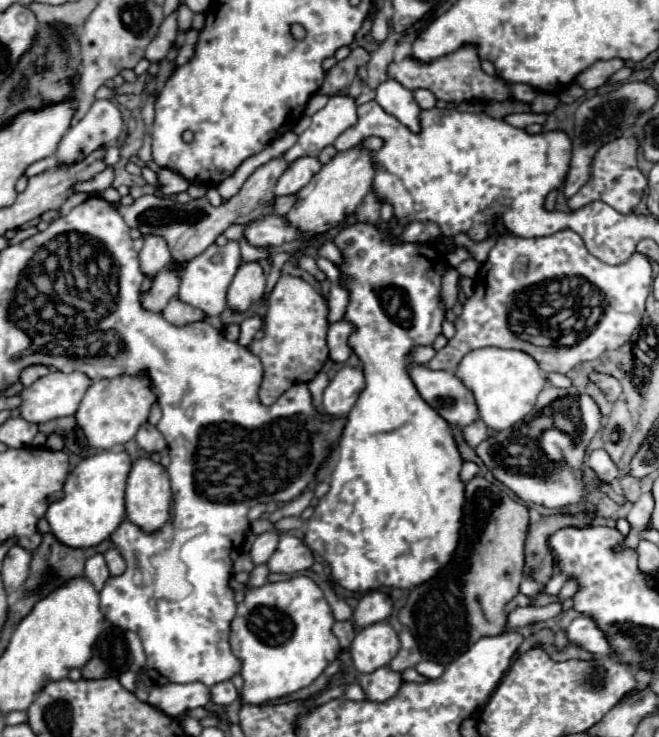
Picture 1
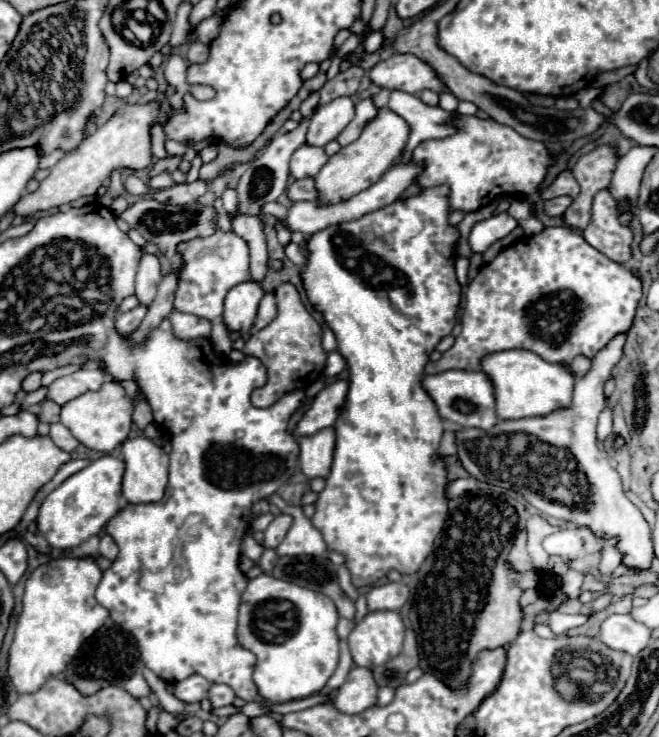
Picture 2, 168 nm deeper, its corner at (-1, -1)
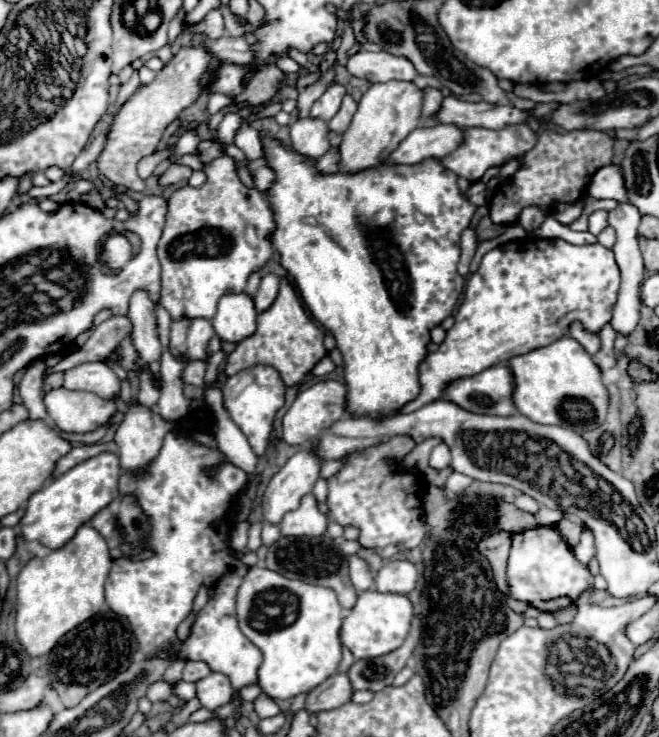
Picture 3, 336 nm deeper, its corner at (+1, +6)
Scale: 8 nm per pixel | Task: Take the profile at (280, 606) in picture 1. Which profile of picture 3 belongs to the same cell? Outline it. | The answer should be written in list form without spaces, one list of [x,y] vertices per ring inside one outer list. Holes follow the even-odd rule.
[[[254,566],[248,570],[240,586],[236,610],[242,634],[262,652],[262,664],[258,668],[258,684],[270,698],[286,700],[310,692],[312,688],[316,688],[336,672],[342,660],[342,644],[338,636],[342,624],[342,608],[336,600],[334,590],[300,580],[290,580],[272,570]]]

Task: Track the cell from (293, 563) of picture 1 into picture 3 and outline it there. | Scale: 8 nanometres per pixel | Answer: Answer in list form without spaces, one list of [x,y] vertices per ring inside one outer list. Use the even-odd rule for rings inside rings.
[[[312,494],[302,498],[296,510],[290,510],[282,522],[280,530],[284,536],[322,536],[326,530],[328,518],[320,514],[318,502]]]

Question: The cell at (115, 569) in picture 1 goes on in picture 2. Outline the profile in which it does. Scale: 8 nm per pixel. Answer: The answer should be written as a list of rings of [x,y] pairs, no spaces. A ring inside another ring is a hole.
[[[102,535],[100,537],[100,555],[114,561],[118,557],[118,547],[114,543],[114,539],[110,535]]]

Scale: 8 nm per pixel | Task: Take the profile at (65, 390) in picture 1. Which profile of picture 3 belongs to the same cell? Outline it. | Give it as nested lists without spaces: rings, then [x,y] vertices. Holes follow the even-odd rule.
[[[88,362],[68,370],[64,386],[68,390],[88,390],[106,400],[120,396],[120,380],[104,362]]]

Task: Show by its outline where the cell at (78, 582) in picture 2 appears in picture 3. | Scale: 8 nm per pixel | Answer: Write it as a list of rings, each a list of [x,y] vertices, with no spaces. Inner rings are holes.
[[[82,524],[76,536],[44,558],[32,558],[18,574],[16,632],[28,656],[50,652],[58,640],[104,606],[104,582],[112,566],[108,542],[90,524]]]

